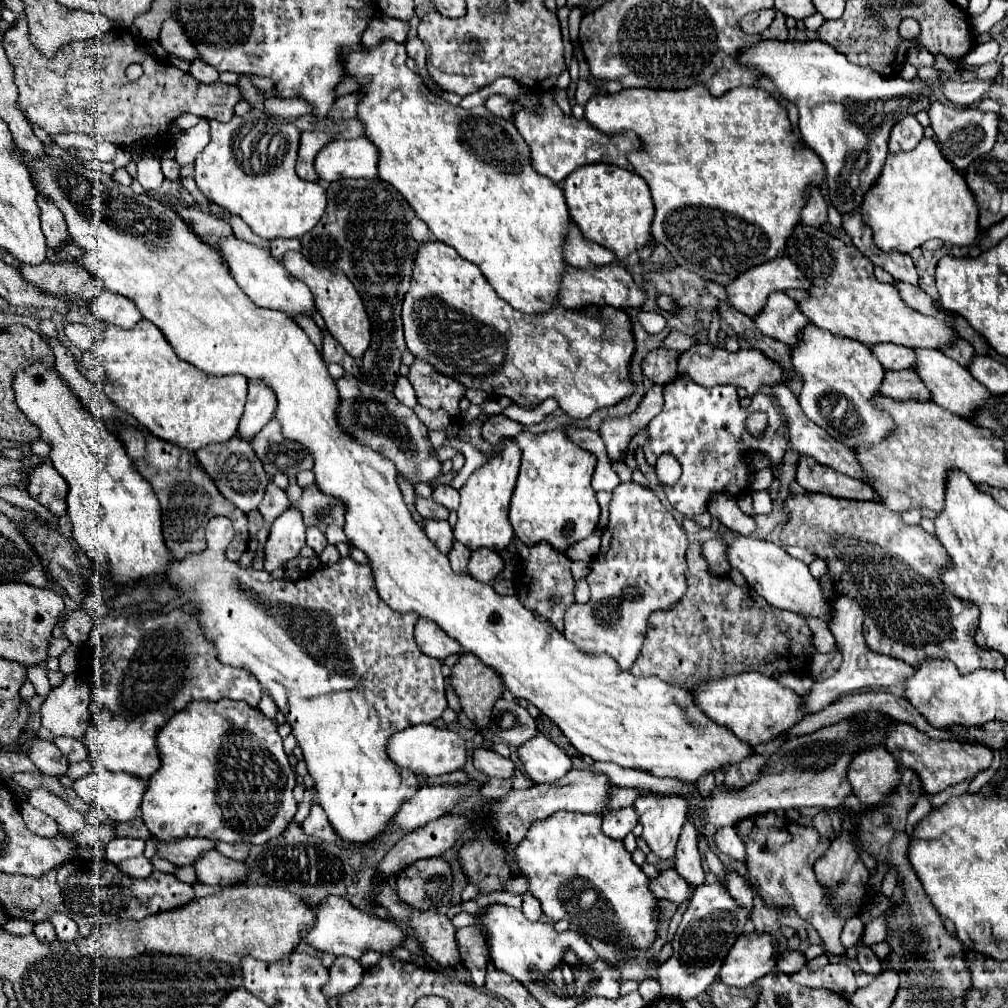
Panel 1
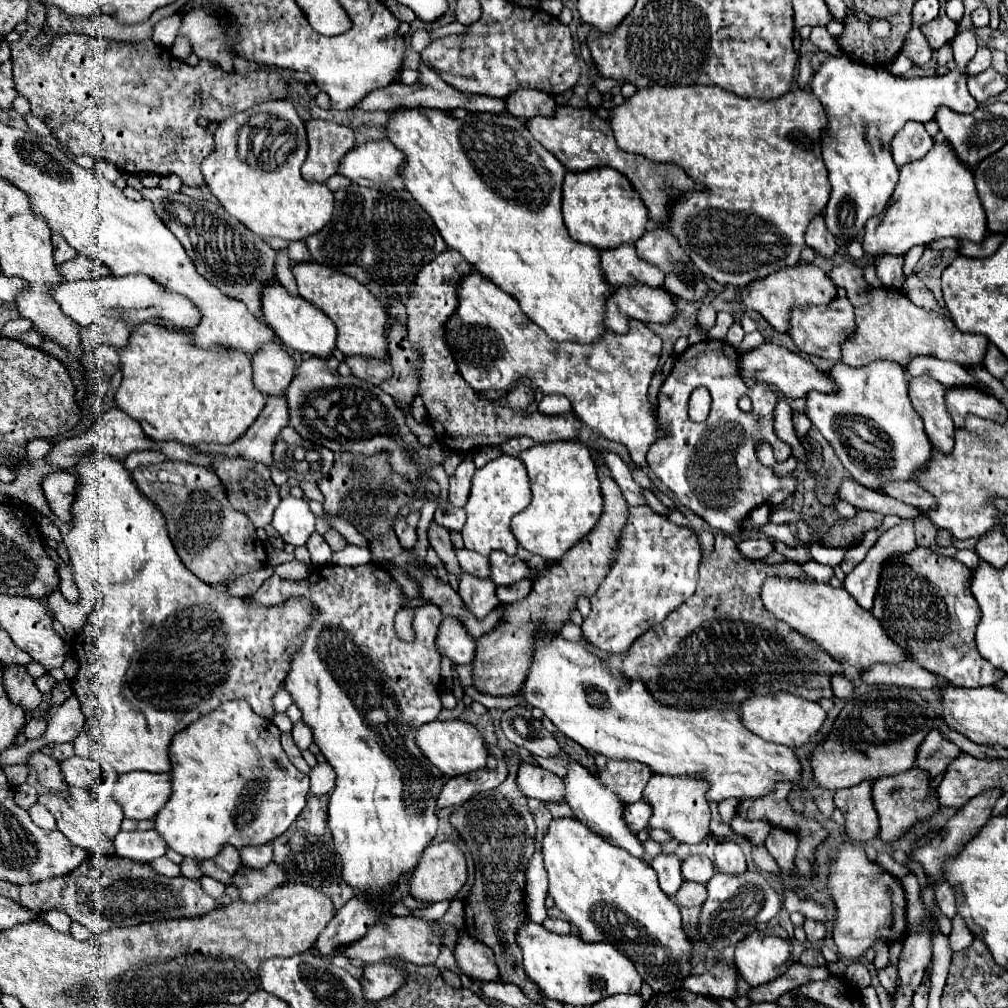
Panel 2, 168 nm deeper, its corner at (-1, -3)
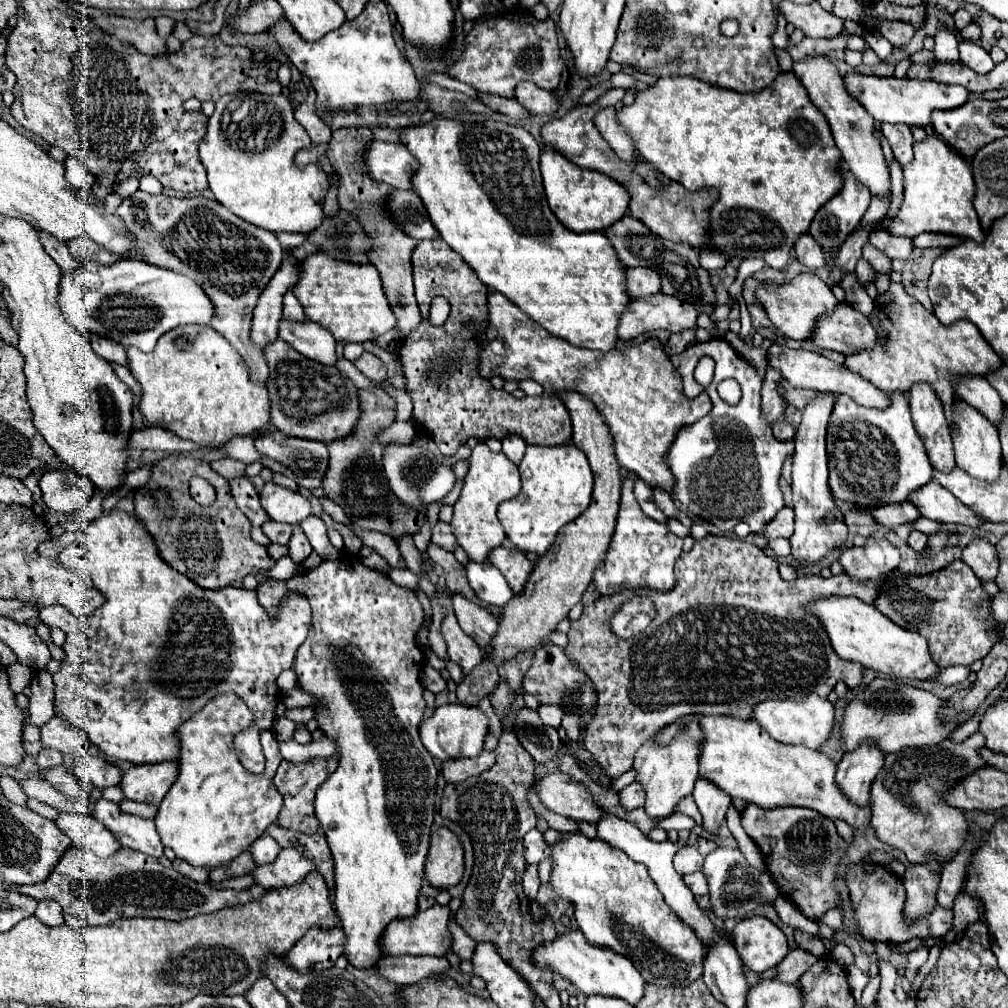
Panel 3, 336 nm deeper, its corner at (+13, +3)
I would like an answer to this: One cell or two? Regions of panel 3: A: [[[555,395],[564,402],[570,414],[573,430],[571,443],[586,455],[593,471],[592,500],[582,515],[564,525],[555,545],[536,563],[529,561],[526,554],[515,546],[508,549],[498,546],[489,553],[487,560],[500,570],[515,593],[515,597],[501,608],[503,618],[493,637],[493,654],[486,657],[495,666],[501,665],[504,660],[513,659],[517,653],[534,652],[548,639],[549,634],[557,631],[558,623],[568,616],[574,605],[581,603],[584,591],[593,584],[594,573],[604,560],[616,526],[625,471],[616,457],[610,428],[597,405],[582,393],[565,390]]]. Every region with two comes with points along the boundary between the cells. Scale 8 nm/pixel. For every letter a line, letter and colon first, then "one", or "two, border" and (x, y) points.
A: two, border (535, 563), (523, 590), (515, 595)

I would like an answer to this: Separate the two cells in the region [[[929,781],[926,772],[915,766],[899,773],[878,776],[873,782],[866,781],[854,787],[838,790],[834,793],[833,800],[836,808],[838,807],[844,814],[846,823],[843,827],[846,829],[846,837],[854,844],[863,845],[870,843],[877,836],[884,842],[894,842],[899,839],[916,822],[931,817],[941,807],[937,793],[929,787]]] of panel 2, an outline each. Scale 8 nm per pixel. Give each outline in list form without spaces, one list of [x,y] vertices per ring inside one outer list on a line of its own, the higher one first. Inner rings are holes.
[[[915,766],[899,773],[878,776],[872,782],[872,802],[878,814],[881,840],[894,842],[916,822],[931,817],[941,807],[937,793],[929,787],[929,781],[926,772]]]
[[[872,782],[838,790],[834,793],[836,808],[844,814],[846,837],[854,844],[866,845],[879,836],[880,824],[871,795]]]

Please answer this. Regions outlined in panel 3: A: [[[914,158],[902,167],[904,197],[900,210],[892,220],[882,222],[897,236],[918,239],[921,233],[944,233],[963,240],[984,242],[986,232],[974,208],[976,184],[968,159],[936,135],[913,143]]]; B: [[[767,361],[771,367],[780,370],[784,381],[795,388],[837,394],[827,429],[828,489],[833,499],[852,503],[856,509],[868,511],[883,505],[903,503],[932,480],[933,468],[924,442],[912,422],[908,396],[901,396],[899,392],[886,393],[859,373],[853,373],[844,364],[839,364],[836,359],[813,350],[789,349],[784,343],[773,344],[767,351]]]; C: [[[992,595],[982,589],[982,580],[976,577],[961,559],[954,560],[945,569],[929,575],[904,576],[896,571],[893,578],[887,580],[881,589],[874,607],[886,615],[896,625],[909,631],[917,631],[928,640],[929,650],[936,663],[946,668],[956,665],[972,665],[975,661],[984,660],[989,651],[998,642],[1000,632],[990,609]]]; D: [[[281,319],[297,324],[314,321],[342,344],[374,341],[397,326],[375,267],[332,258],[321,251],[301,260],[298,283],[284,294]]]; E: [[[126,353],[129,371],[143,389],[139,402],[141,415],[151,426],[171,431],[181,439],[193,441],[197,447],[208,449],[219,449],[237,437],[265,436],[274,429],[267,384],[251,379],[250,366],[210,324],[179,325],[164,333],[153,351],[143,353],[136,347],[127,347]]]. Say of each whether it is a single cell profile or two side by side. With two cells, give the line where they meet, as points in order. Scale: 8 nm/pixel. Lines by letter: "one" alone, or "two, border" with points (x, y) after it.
A: one
B: two, border (837, 394), (849, 396), (864, 406), (876, 409), (885, 408), (890, 403), (890, 394)
C: one
D: two, border (291, 290), (300, 303), (307, 319)
E: one

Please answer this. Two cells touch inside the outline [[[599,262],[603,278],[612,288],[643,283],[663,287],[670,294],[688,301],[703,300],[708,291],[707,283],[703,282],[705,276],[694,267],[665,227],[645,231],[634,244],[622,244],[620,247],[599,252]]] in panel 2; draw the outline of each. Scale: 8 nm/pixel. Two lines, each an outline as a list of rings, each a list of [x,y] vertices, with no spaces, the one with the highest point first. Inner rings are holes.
[[[667,228],[645,231],[642,237],[634,243],[634,247],[638,256],[662,270],[665,276],[662,287],[669,291],[670,294],[677,295],[677,297],[688,301],[703,300],[706,296],[708,289],[707,283],[703,282],[705,276],[690,262],[690,258],[687,258],[685,252],[675,238],[670,235]]]
[[[622,244],[599,252],[599,262],[603,278],[612,288],[636,283],[653,287],[664,284],[662,270],[638,256],[634,244]]]

